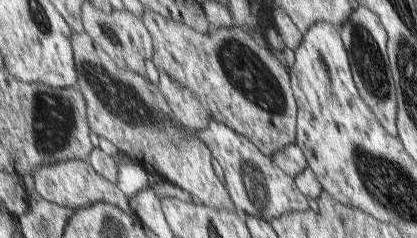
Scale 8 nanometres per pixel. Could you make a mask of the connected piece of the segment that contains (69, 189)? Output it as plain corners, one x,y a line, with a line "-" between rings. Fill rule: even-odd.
71,160
53,165
47,164
41,166
33,175
38,193
43,198
57,203
57,205
80,210
99,202
109,202
123,208
123,211
133,211
131,200
125,195
120,185
109,181
107,177
103,177
89,160

